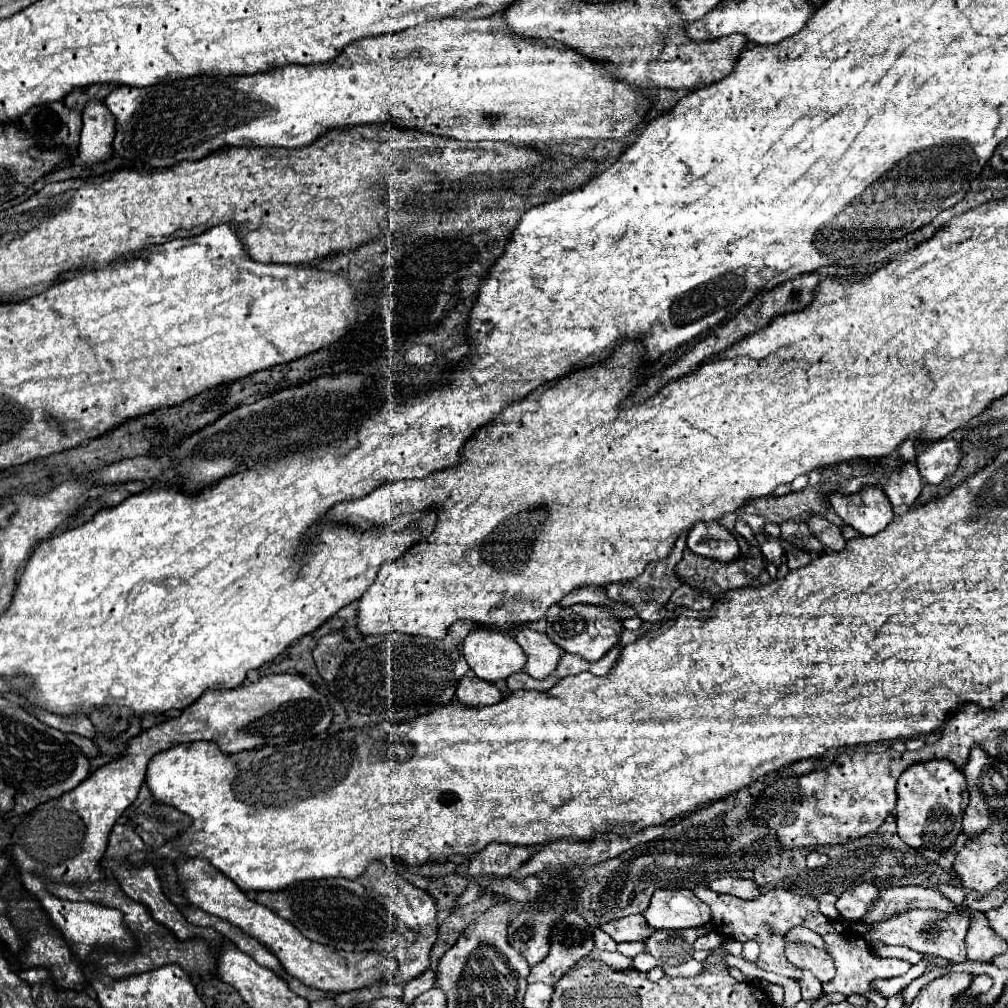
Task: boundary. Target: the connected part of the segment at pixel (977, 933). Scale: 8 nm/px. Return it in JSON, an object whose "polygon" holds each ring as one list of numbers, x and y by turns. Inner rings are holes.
{"polygon":[[971,911,971,927,965,944,967,961,991,962,995,955,1007,951,1007,941,991,929,989,919,979,911]]}

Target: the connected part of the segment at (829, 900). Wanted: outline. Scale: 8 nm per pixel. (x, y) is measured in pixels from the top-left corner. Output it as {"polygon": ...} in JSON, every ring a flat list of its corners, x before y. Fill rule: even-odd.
{"polygon":[[825,893,825,895,819,897,819,911,829,919,837,919,837,915,839,915,837,907,835,907,835,901,837,901,837,897,831,895,831,893]]}

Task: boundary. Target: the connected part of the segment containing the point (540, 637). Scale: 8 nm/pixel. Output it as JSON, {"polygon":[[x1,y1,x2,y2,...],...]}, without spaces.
{"polygon":[[523,627,519,629,515,641,523,647,527,655,525,673,529,673,531,677,545,679,557,669,561,651,559,647,555,647,555,643,551,643,551,639,547,639,545,633,537,633,529,627]]}

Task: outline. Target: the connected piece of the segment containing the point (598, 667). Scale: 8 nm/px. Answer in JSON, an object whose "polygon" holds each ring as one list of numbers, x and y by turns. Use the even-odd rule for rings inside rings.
{"polygon":[[615,645,607,655,603,655,603,659,599,659,599,661,595,661,595,663,587,663,587,671,589,673,593,673,593,675,607,675,607,671,613,667,613,663,617,661,617,657,619,657,619,653,621,653,621,645]]}

